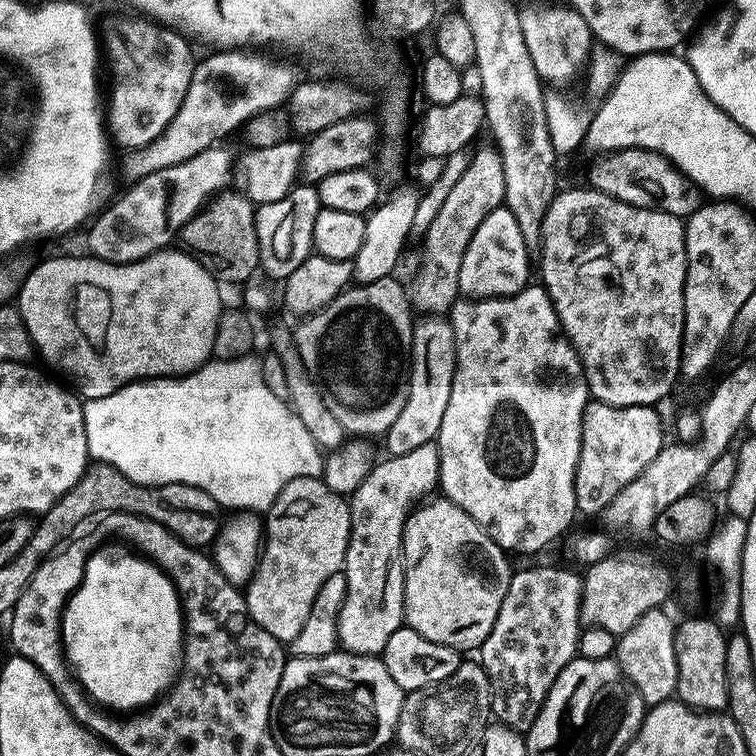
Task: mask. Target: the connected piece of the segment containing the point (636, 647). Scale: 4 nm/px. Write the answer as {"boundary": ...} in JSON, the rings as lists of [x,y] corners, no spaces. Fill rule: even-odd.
{"boundary":[[[655,608],[642,618],[629,632],[619,637],[615,647],[614,659],[626,674],[628,681],[642,694],[645,705],[661,704],[676,696],[678,682],[678,662],[674,654],[676,630],[674,620],[667,616],[664,608]]]}

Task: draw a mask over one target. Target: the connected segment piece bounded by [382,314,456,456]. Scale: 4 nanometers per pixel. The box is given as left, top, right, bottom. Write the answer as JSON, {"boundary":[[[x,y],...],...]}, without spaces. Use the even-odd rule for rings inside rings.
{"boundary":[[[424,314],[412,325],[412,377],[410,378],[410,394],[406,398],[406,406],[402,406],[402,414],[394,418],[394,426],[390,426],[382,437],[382,443],[388,447],[388,456],[410,454],[410,450],[418,450],[418,446],[433,443],[442,426],[442,418],[446,415],[446,405],[450,403],[450,386],[454,386],[456,373],[456,339],[451,319],[444,314]]]}

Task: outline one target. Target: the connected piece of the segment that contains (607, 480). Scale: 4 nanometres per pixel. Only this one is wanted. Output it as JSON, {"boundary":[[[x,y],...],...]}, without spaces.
{"boundary":[[[589,399],[582,418],[582,442],[576,467],[576,511],[588,516],[607,513],[609,506],[658,458],[666,443],[664,424],[655,407],[610,406]]]}

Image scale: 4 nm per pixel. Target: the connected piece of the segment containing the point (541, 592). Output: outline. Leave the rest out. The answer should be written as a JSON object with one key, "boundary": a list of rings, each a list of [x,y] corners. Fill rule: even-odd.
{"boundary":[[[536,566],[524,570],[517,569],[513,573],[498,618],[495,619],[486,642],[478,649],[478,662],[486,670],[492,692],[493,717],[505,727],[522,734],[527,733],[534,718],[537,717],[538,710],[544,704],[550,686],[557,680],[561,670],[575,659],[582,631],[580,619],[582,592],[583,577],[578,572],[576,574],[566,568]]]}

